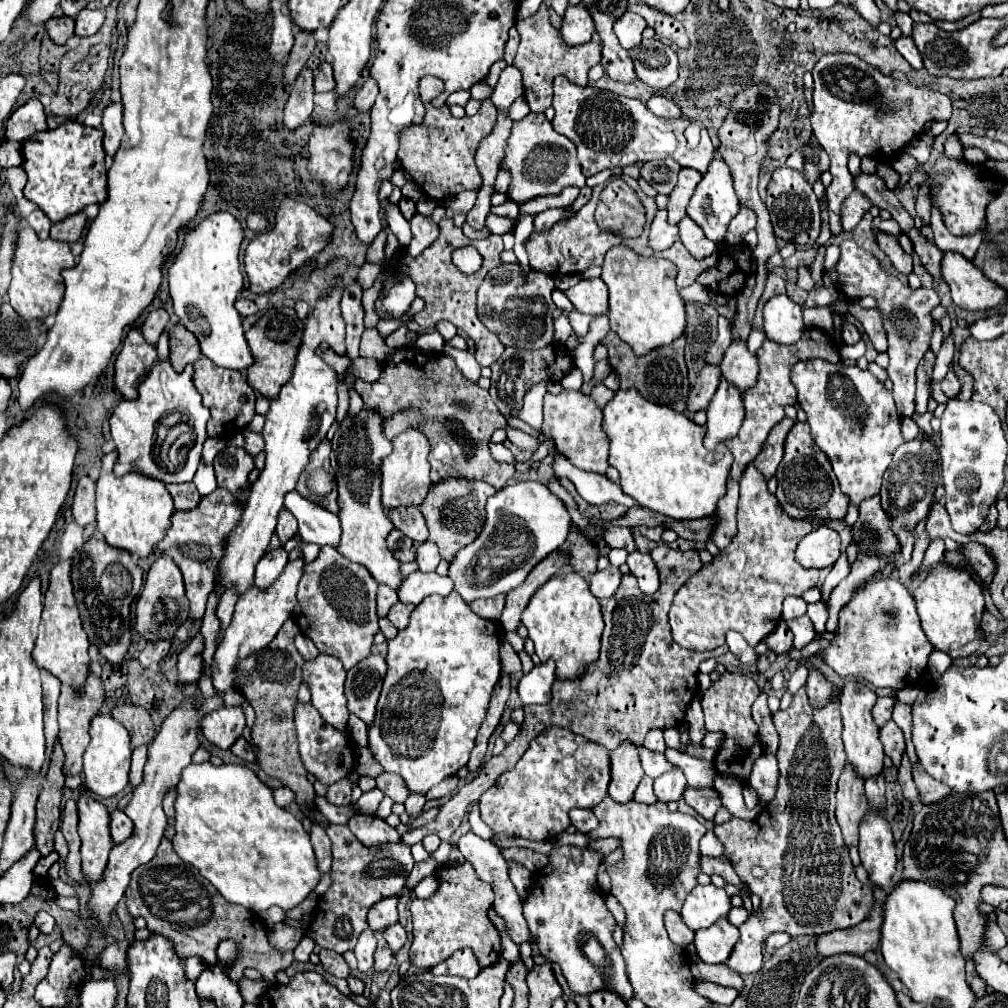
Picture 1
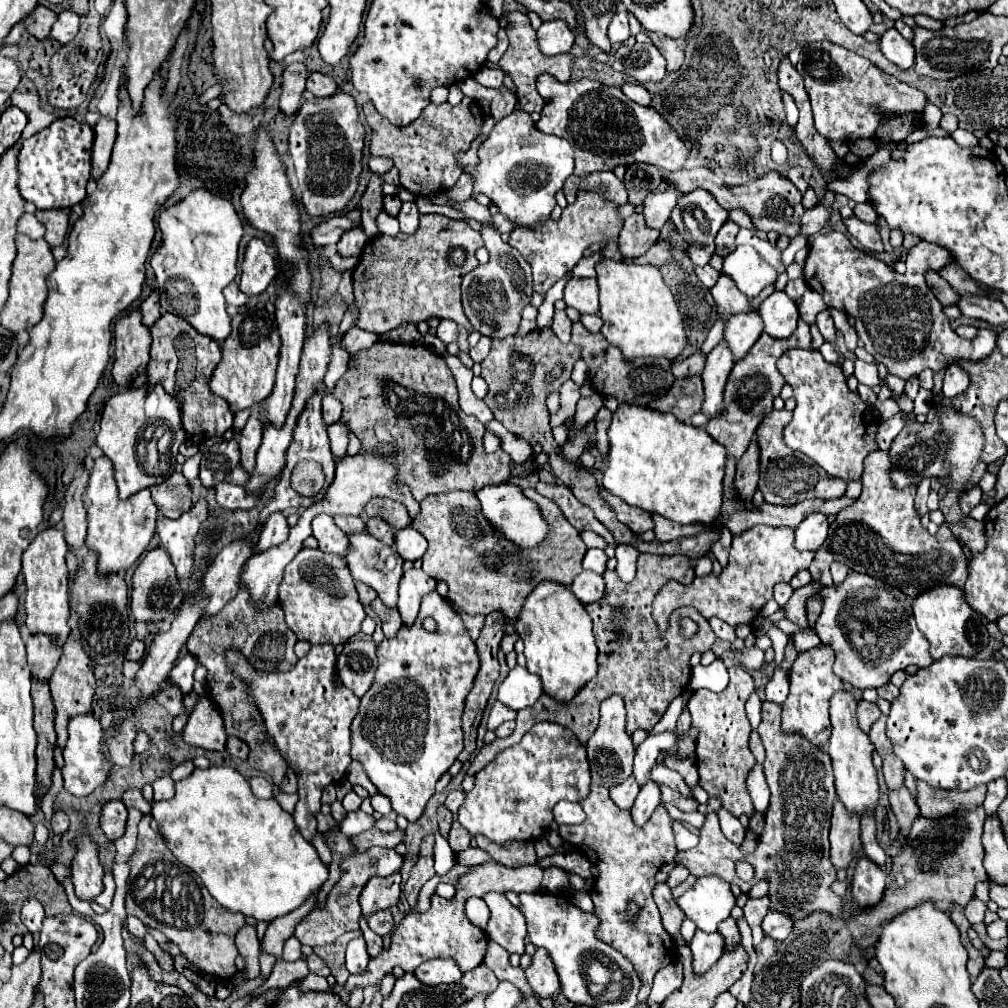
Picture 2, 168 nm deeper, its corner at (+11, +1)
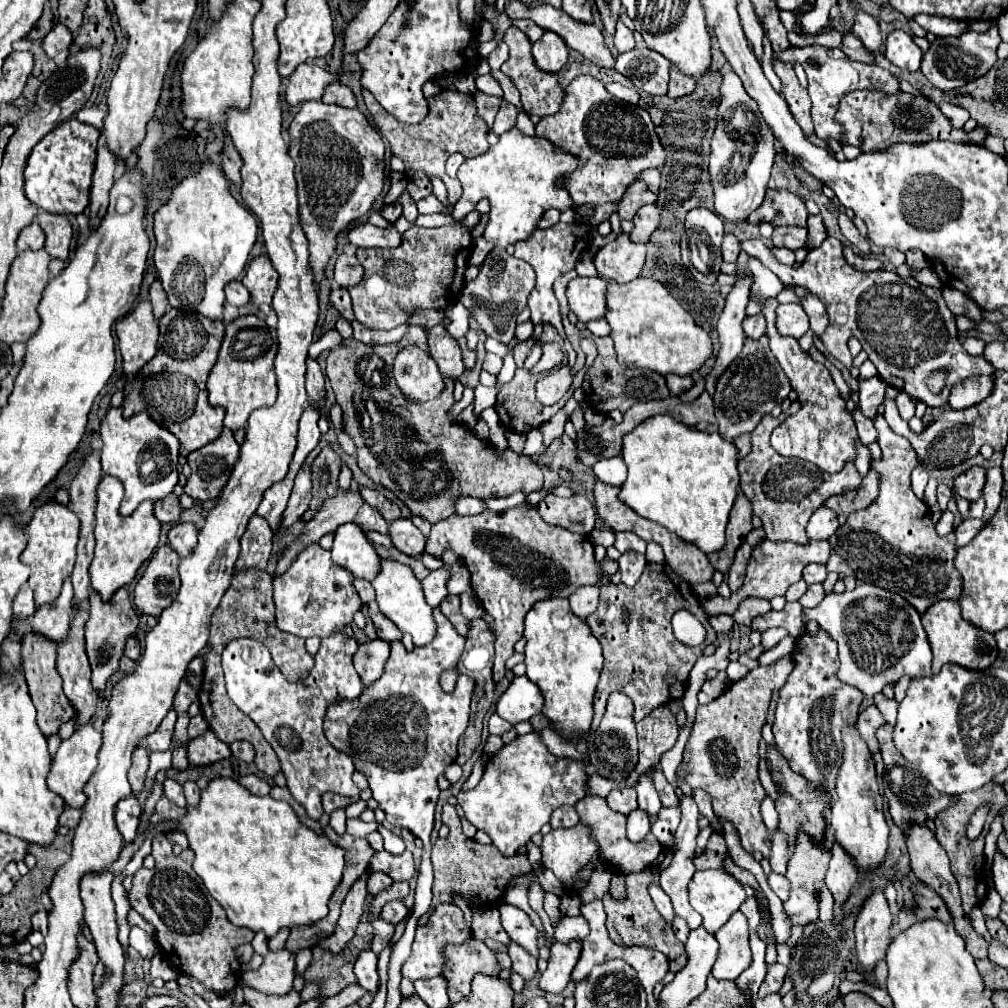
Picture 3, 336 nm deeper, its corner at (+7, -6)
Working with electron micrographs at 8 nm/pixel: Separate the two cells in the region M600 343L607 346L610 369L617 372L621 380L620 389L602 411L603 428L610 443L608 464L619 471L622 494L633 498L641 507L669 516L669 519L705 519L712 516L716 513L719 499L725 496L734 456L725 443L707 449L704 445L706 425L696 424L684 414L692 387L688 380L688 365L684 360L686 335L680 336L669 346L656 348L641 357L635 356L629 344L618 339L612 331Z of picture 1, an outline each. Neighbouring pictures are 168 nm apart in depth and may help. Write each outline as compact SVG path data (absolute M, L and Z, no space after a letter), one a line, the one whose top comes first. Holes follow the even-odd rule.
M609 331L607 336L600 340L600 343L607 346L610 369L617 372L617 376L621 380L620 389L622 391L634 389L649 403L660 404L673 411L684 413L687 397L692 387L692 383L688 380L688 365L684 360L685 334L671 345L656 348L641 357L635 356L629 344L618 339L617 334L612 331Z
M634 389L617 390L602 411L603 428L610 443L608 464L619 471L622 494L633 498L641 507L669 516L669 519L705 519L716 513L719 499L726 493L726 483L734 456L725 443L720 443L714 449L706 448L706 425L696 424L690 416L666 406L649 403Z

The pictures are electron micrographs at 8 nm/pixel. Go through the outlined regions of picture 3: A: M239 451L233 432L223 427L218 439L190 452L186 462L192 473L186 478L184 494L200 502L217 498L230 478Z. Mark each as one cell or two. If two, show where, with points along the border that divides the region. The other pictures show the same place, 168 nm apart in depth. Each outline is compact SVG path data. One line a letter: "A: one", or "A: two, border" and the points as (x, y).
A: one

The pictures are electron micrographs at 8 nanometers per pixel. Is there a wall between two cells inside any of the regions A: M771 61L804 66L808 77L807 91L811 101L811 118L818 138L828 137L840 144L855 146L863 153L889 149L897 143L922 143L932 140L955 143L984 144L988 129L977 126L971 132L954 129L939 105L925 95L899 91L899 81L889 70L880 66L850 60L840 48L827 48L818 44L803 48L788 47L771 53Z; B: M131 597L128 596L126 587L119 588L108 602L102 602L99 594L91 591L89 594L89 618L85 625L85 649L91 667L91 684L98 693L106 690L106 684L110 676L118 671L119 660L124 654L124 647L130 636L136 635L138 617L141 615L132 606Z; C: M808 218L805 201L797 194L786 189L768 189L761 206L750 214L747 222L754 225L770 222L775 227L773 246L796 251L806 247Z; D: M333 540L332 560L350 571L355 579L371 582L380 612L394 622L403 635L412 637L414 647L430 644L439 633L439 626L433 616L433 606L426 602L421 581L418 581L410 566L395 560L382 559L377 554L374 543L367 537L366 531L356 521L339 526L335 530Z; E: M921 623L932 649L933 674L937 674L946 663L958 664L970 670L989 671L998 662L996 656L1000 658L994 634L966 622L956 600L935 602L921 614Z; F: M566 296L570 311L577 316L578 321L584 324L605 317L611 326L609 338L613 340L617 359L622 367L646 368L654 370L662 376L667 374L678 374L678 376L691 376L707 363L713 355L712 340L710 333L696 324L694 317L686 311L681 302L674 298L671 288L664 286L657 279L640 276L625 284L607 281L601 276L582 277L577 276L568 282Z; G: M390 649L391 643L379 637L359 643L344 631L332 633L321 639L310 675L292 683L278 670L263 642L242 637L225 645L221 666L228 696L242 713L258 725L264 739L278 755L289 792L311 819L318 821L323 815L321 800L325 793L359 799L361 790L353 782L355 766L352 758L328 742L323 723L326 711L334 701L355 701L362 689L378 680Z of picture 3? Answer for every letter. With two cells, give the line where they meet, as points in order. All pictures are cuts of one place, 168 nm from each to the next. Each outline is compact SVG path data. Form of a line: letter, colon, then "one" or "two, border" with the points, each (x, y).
A: two, border (898, 91), (849, 91), (839, 101), (834, 115), (835, 121), (842, 129), (839, 141)
B: one
C: two, border (775, 227), (779, 225), (806, 227)
D: two, border (383, 559), (380, 562), (378, 573), (371, 581)
E: one
F: two, border (609, 281), (606, 289), (605, 316)
G: two, border (359, 643), (352, 656), (352, 662), (361, 682), (365, 686)

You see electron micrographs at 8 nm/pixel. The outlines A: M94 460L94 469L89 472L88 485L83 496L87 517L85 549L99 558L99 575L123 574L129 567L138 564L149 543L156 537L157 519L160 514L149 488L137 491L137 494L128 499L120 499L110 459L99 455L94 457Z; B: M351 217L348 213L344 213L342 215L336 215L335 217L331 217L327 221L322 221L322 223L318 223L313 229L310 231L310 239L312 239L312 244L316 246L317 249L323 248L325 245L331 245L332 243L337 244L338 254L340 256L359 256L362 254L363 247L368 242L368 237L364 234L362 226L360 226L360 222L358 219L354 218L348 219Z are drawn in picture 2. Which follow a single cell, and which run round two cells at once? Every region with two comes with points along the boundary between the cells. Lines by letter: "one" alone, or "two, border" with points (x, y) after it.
A: one
B: two, border (359, 225), (349, 228), (338, 239), (337, 243)

